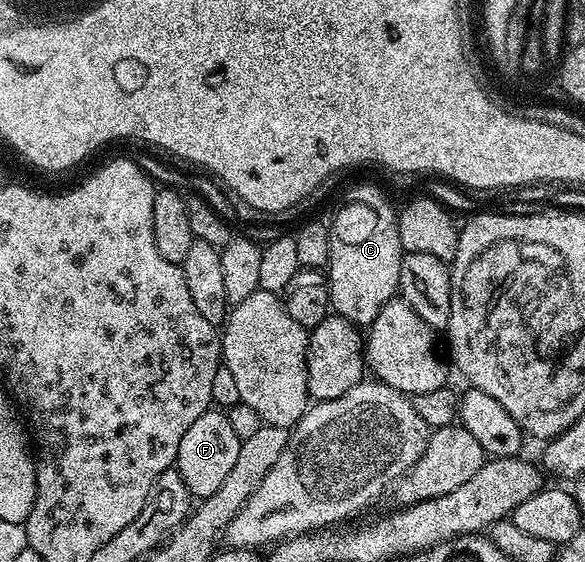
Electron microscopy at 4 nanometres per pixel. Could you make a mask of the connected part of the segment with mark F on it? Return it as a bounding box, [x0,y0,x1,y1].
[174,409,240,500]

